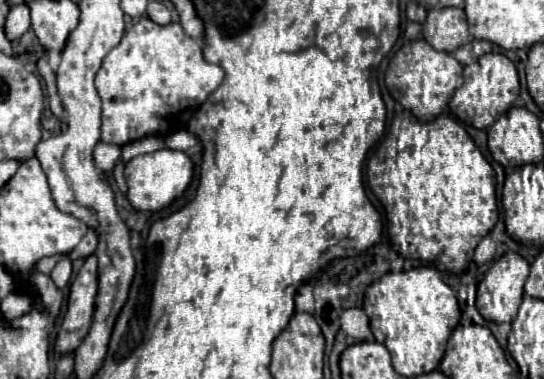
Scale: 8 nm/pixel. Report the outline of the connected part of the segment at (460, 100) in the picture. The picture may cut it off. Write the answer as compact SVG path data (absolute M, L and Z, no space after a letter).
M487 53L465 67L465 83L455 91L449 107L461 123L473 125L477 129L487 129L495 123L497 117L501 117L509 107L513 107L517 95L519 79L515 65L501 53Z

